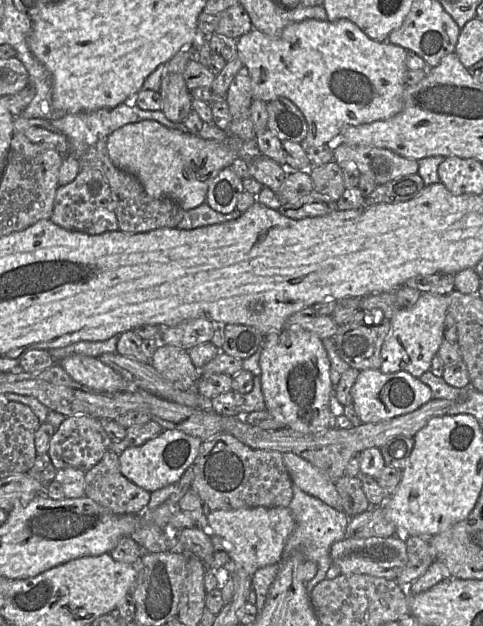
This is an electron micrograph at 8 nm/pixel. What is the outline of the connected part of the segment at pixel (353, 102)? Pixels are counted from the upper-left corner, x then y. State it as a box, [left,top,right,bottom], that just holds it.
[236,18,408,152]

